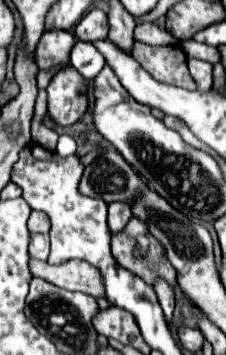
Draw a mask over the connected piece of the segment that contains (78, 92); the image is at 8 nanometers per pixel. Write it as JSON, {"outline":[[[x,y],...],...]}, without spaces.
{"outline":[[[71,65],[63,67],[53,75],[47,93],[47,113],[59,125],[75,125],[85,117],[89,109],[89,87],[83,75],[79,75]]]}

